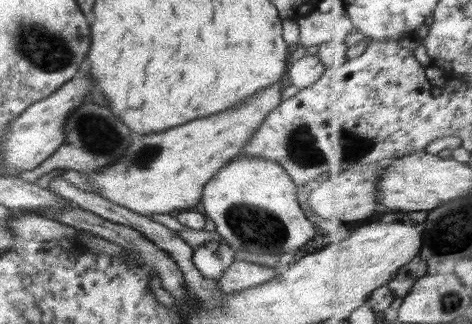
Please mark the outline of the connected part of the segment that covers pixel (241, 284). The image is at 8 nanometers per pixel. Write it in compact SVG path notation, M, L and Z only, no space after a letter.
M235 259L233 264L223 271L221 279L216 279L216 283L218 289L225 294L238 293L249 287L262 285L276 274L277 271L271 267Z

